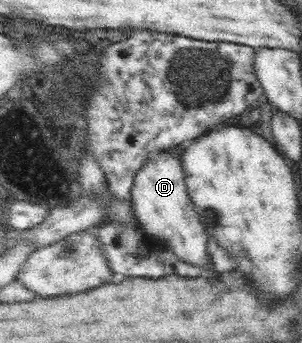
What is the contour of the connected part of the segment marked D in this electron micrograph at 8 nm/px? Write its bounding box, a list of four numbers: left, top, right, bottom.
[130,150,206,263]

